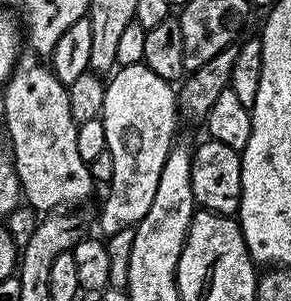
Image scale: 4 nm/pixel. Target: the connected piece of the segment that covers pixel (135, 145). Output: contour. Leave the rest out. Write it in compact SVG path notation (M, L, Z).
M143 62L122 65L110 76L100 113L107 150L113 160L113 179L108 182L107 199L99 215L103 232L115 235L130 230L145 217L157 192L165 159L176 140L180 117L178 92L172 82L149 71Z

